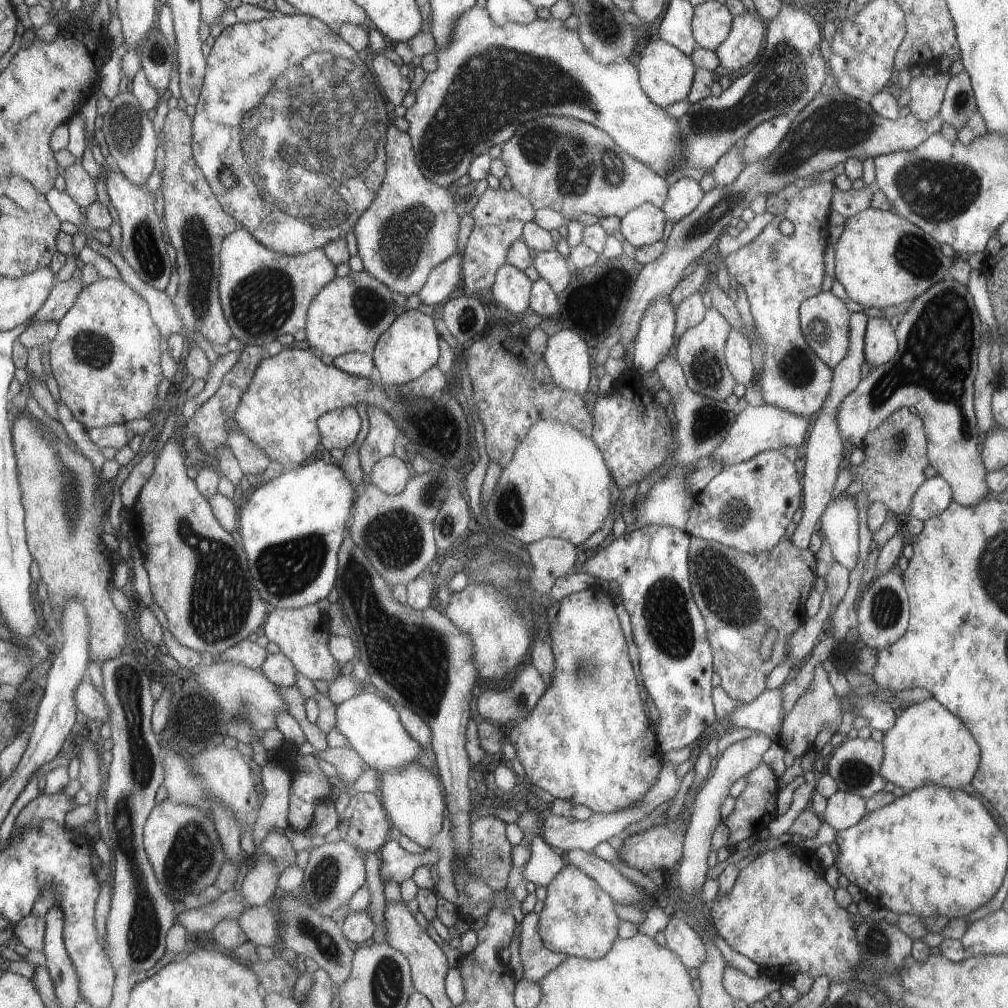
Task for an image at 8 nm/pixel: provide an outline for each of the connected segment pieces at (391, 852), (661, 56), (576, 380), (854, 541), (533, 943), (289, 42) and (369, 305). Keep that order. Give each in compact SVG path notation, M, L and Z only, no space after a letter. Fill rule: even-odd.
M397 840L385 841L380 848L382 857L378 871L381 882L384 883L388 878L399 885L411 877L417 866L423 865L430 868L439 860L441 852L438 849L425 849L420 853L410 853L401 848Z
M663 39L647 40L639 50L635 67L638 70L638 82L647 98L658 107L664 107L677 101L683 101L689 92L695 66L690 56L683 54L678 47Z
M560 330L548 336L542 357L559 388L583 395L591 378L591 362L582 335Z
M841 493L831 499L818 522L832 558L850 571L858 557L858 510L854 496Z
M531 911L518 917L521 927L518 953L523 967L522 976L527 980L538 982L553 970L566 957L566 954L550 951L541 942L537 932L538 913Z
M297 12L293 15L277 13L276 16L266 19L248 23L237 22L225 27L216 36L206 56L206 69L198 101L194 106L191 119L193 126L191 148L194 161L202 169L210 189L214 191L222 209L228 215L239 221L239 224L242 224L245 230L250 231L264 247L282 255L298 255L313 249L322 249L328 242L339 237L344 238L345 233L354 228L357 220L369 208L387 173L386 152L384 151L385 132L391 126L391 110L387 110L387 98L384 97L383 90L379 88L375 75L370 74L366 66L363 66L359 54L339 36L336 28L337 26L321 22L317 17ZM223 167L231 169L231 172L235 174L237 182L231 187L222 186L217 177Z
M349 271L344 277L329 281L310 302L306 310L306 324L301 337L309 342L310 350L318 355L329 354L331 358L359 351L370 353L378 338L395 320L396 313L390 287L373 278L367 271Z

